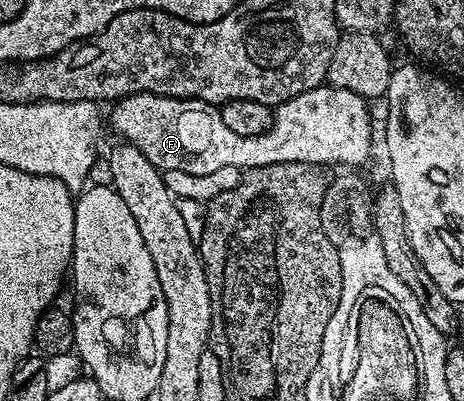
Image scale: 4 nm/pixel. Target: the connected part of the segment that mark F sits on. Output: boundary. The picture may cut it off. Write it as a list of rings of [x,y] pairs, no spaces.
[[[323,84],[302,95],[294,95],[288,101],[275,106],[272,126],[262,135],[247,137],[230,131],[222,123],[219,108],[206,101],[186,97],[163,97],[157,93],[135,93],[122,97],[111,106],[112,125],[116,133],[127,144],[138,147],[150,163],[161,171],[190,171],[190,175],[210,175],[221,167],[238,167],[241,171],[266,167],[274,163],[314,163],[325,167],[356,167],[372,153],[372,117],[368,114],[369,102],[354,91],[335,89],[333,85]]]

